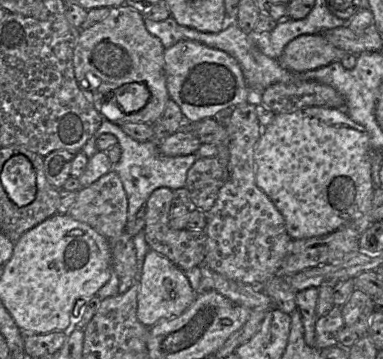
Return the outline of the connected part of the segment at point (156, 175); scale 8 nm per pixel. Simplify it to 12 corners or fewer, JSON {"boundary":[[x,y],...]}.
{"boundary":[[106,119],[81,152],[98,152],[102,134],[117,137],[113,166],[128,199],[127,221],[153,191],[186,188],[196,154],[170,157]]}

